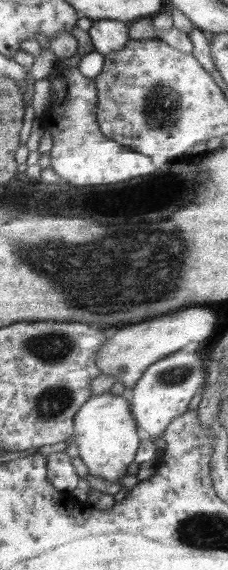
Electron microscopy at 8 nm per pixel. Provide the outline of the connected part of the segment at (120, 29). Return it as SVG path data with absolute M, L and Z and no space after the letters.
M93 20L88 30L95 49L107 56L110 52L118 51L129 40L128 24L114 20Z

